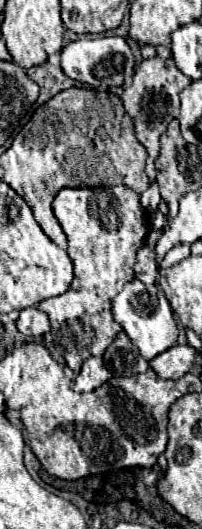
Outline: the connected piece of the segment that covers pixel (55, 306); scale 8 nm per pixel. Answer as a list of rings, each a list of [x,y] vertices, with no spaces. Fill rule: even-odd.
[[[127,186],[63,188],[53,200],[53,212],[69,240],[67,254],[73,262],[75,278],[65,294],[39,302],[39,310],[49,316],[51,334],[61,344],[67,366],[77,374],[83,360],[103,356],[121,330],[113,320],[111,300],[125,282],[135,278],[133,264],[149,232],[149,222],[139,194]]]

